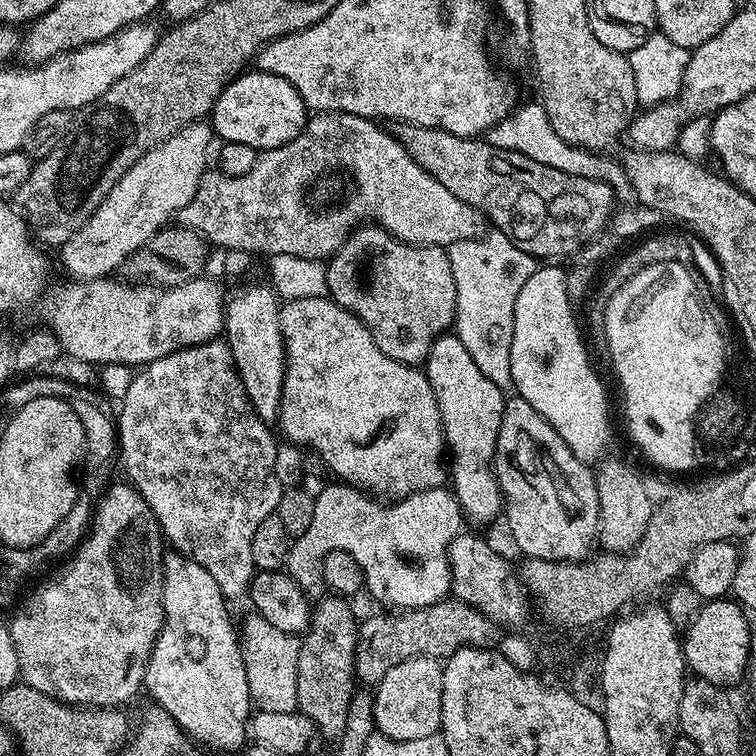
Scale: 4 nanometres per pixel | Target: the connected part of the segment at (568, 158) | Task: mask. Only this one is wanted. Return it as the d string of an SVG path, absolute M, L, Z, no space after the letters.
M538 102L517 107L511 116L500 122L498 126L491 128L486 134L486 140L498 148L524 153L532 160L546 164L546 166L552 166L552 168L562 170L562 172L604 182L614 189L616 201L621 205L634 206L639 203L637 191L623 163L606 158L607 155L589 153L583 148L576 148L571 144L562 142L562 138L558 137L550 125L549 115L546 114L544 106Z

